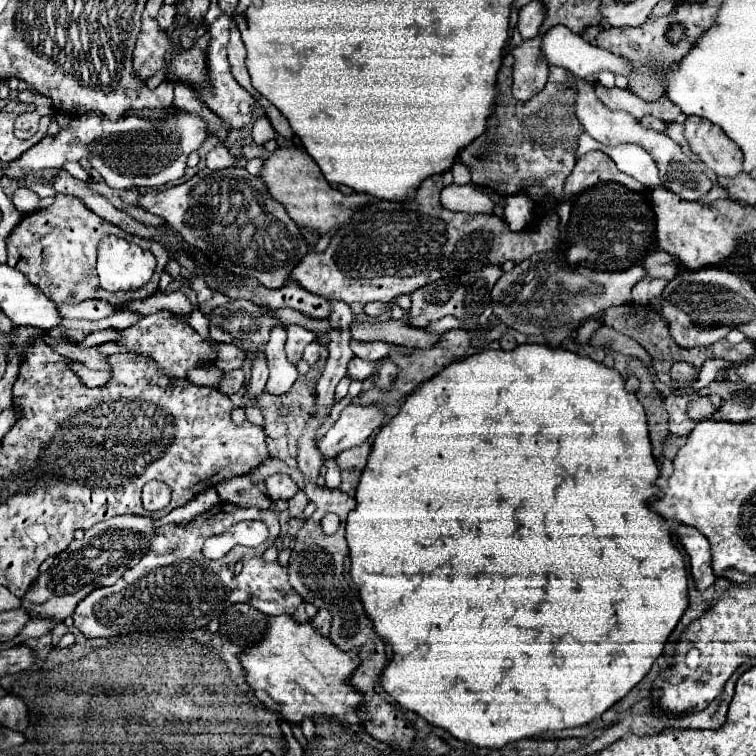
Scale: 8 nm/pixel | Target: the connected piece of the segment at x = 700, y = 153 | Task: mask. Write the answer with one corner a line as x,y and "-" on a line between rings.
687,117
685,137
691,151
719,177
735,177
743,171
741,149
717,125
701,117

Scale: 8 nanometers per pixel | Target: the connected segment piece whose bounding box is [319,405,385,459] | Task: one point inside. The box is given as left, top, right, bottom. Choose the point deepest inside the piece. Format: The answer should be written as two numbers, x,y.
357,423

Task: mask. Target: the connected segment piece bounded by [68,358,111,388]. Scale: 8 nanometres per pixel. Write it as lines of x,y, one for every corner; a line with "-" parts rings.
68,358
69,365
89,388
95,388
107,383
111,378
110,371
97,371
87,368
82,363

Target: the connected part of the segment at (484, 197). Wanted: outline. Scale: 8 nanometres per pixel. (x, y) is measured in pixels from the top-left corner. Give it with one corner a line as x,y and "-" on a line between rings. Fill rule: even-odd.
473,183
467,185
447,185
441,191
441,201
451,211
465,211
465,213
493,213
493,201
489,195
475,187

